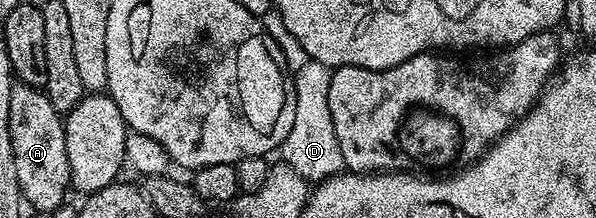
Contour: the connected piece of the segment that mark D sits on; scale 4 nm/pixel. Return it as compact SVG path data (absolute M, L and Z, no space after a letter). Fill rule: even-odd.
M309 61L294 71L294 125L282 144L282 159L309 181L328 179L345 170L342 149L338 149L338 137L334 133L334 121L330 117L332 72L333 68L315 61Z

